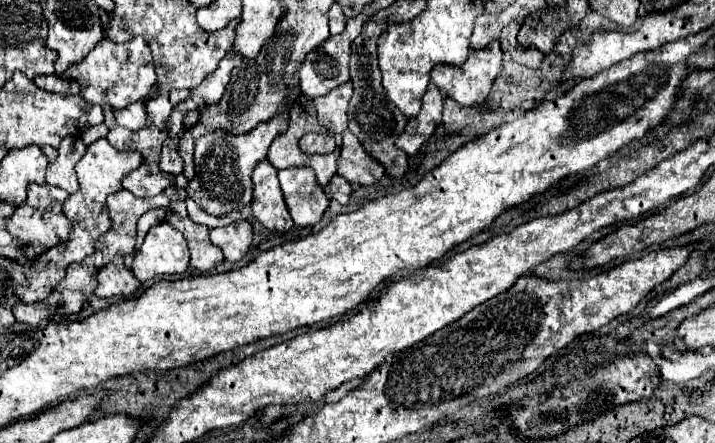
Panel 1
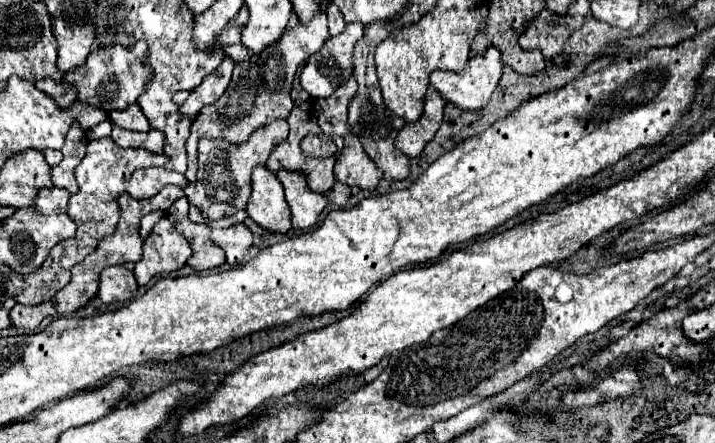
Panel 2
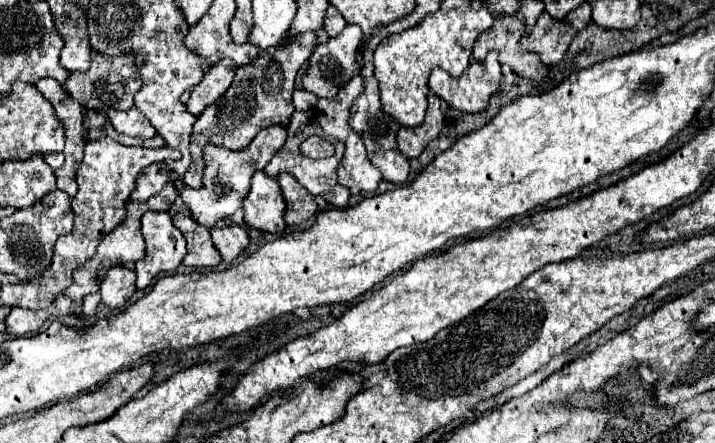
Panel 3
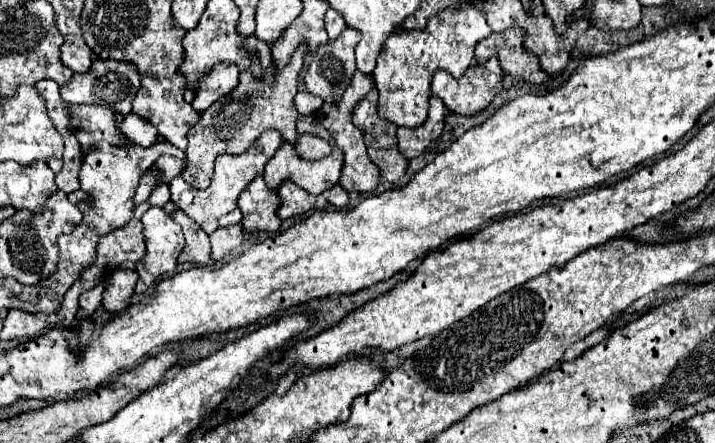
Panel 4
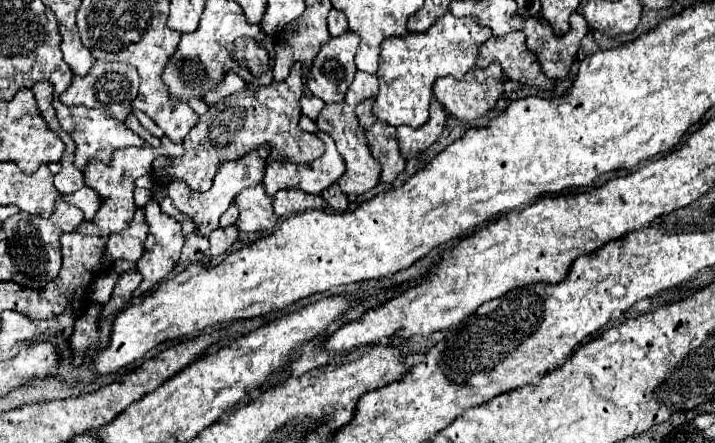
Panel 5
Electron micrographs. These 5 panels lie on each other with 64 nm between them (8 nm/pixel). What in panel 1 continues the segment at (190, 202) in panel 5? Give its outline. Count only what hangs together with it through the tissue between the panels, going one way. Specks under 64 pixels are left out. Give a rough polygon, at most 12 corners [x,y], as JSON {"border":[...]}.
{"border":[[288,86],[272,120],[194,142],[186,192],[222,216],[252,202],[252,170],[288,128],[302,92]]}

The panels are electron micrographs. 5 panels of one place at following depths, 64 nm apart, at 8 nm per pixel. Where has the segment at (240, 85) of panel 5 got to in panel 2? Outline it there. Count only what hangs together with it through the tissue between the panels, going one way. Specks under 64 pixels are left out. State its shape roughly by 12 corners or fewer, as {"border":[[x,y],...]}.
{"border":[[230,56],[180,104],[180,114],[196,118],[226,90],[234,60]]}

